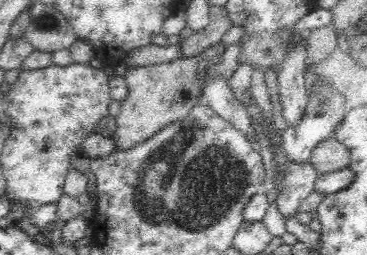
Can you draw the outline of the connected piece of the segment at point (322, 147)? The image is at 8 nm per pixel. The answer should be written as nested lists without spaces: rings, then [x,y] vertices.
[[[320,141],[314,148],[309,163],[318,176],[340,171],[351,161],[350,151],[338,141]]]

